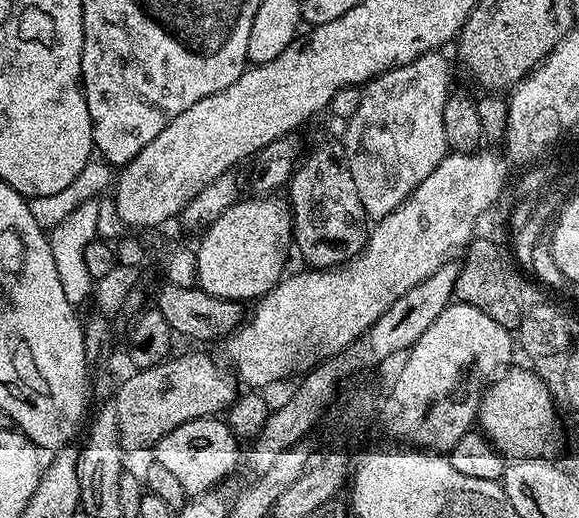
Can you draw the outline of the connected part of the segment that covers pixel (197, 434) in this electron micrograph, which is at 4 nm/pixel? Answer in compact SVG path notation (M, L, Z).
M203 418L184 422L176 426L152 449L153 459L160 466L165 466L175 478L184 486L187 497L193 498L217 489L218 483L225 476L230 476L240 464L240 452L238 456L239 437L233 429L220 418Z

